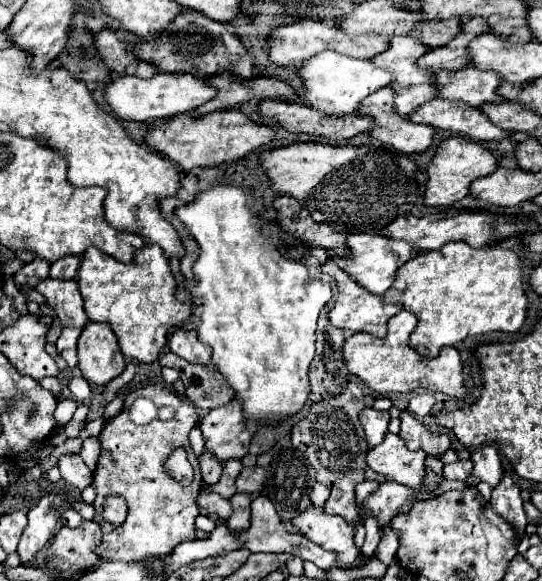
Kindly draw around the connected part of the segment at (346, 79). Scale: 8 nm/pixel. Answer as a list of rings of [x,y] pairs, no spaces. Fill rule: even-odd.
[[[321,52],[317,56],[313,56],[311,60],[303,62],[301,68],[297,70],[297,74],[301,76],[303,84],[305,84],[305,98],[309,102],[309,106],[319,108],[327,114],[335,114],[335,116],[343,116],[343,114],[353,114],[359,110],[361,102],[377,92],[379,88],[385,88],[393,82],[393,74],[387,68],[379,68],[373,64],[373,60],[369,58],[353,58],[353,56],[345,56],[339,52]]]

